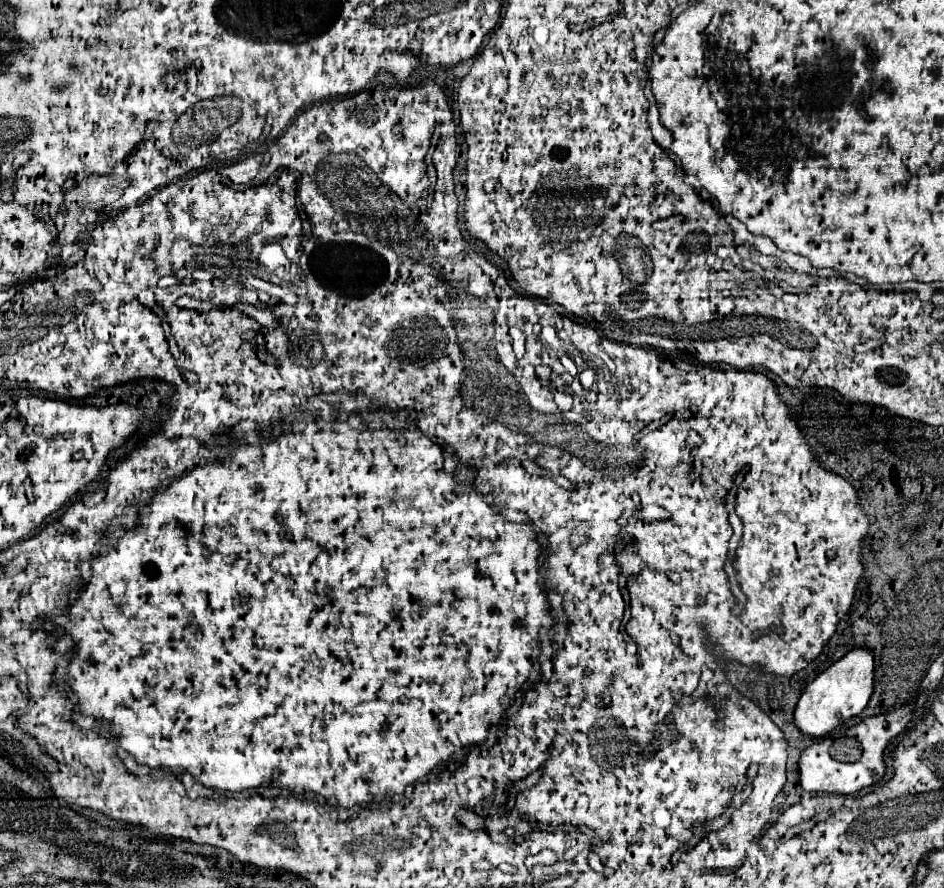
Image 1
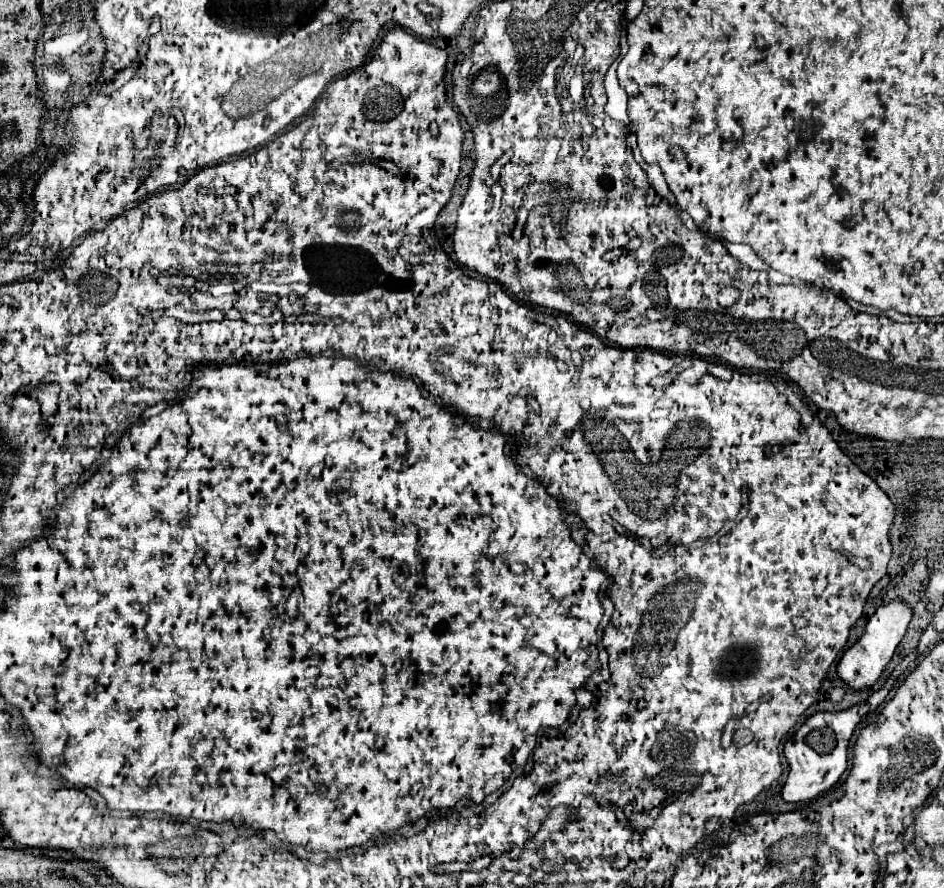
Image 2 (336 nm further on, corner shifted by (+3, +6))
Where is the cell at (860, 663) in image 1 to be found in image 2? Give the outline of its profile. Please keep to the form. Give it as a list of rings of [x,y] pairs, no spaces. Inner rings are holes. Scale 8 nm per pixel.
[[[891,601],[891,603],[887,603],[887,605],[883,605],[883,607],[879,607],[877,611],[875,611],[875,615],[869,619],[869,623],[867,623],[867,631],[859,637],[859,641],[853,645],[853,647],[849,647],[845,653],[843,653],[843,657],[841,657],[841,661],[839,661],[839,667],[837,667],[837,673],[839,673],[839,677],[847,683],[847,685],[851,685],[853,689],[865,689],[865,687],[871,687],[871,685],[875,685],[877,683],[877,679],[879,679],[879,675],[883,673],[883,669],[887,667],[887,663],[891,661],[891,657],[893,657],[893,653],[895,653],[895,647],[899,645],[899,641],[903,639],[903,635],[905,635],[905,631],[907,631],[907,625],[909,625],[909,621],[911,621],[911,615],[913,615],[913,611],[911,611],[911,607],[907,607],[903,601]]]

